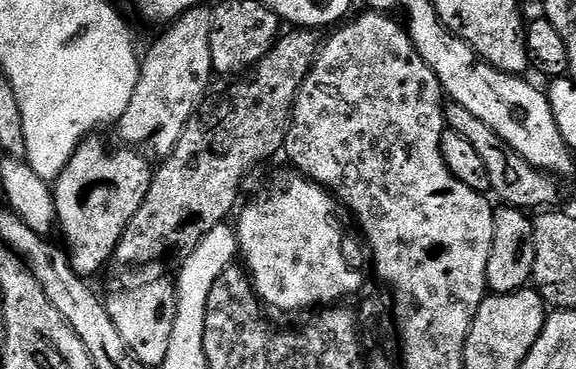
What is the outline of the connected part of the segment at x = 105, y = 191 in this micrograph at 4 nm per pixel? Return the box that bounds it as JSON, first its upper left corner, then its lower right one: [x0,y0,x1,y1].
[53,137,153,277]

